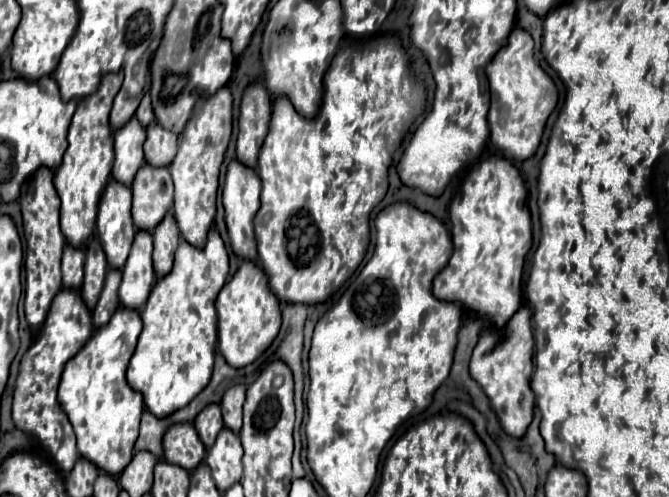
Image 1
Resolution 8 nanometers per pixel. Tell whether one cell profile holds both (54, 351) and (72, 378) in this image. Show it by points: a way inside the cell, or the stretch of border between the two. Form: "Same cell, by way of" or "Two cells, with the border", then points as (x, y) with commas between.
Two cells, with the border (80, 457), (76, 445), (76, 434), (67, 415), (63, 412), (57, 396), (61, 376), (67, 362), (83, 349), (83, 346), (94, 334), (94, 329)

